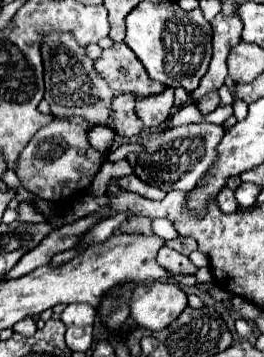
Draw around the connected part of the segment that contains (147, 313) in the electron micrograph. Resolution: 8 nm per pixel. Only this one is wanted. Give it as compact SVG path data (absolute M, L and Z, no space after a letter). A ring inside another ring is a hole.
M142 283L130 297L130 317L144 329L160 331L188 305L186 293L174 283Z

